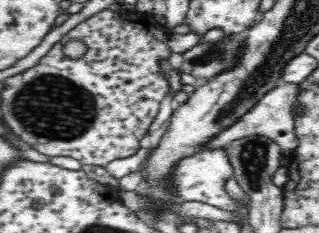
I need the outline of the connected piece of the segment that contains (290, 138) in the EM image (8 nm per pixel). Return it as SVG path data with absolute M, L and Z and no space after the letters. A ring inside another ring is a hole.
M292 83L280 84L268 91L267 95L261 98L256 105L252 106L243 117L230 128L220 131L212 140L206 141L200 151L215 150L218 148L226 148L232 141L242 139L249 136L262 136L270 139L280 146L282 153L291 159L293 150L298 145L298 137L295 133L295 122L292 116L292 105L295 103L299 95L299 85Z

